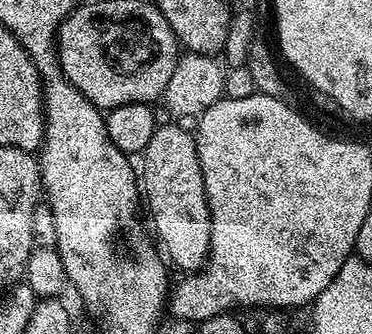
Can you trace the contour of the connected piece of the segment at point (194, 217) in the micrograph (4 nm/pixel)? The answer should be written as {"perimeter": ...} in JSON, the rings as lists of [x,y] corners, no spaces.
{"perimeter":[[[174,123],[166,124],[158,124],[157,130],[151,135],[151,143],[147,143],[147,147],[139,155],[139,185],[143,190],[144,204],[145,201],[149,204],[149,217],[161,240],[160,248],[164,256],[170,262],[173,260],[179,268],[185,269],[181,271],[196,271],[205,264],[211,243],[211,211],[207,203],[207,191],[203,187],[203,167],[199,167],[196,136]]]}

